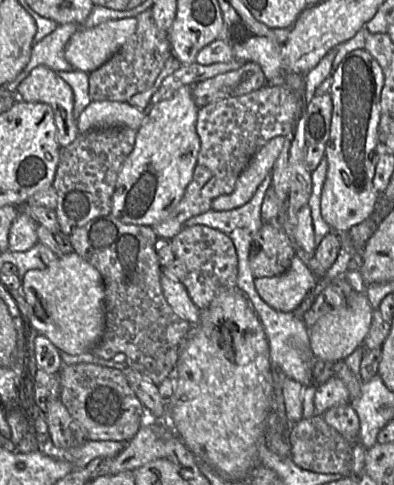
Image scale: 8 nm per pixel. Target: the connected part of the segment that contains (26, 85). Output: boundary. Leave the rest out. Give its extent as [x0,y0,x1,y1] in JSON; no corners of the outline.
[16,65,79,147]

